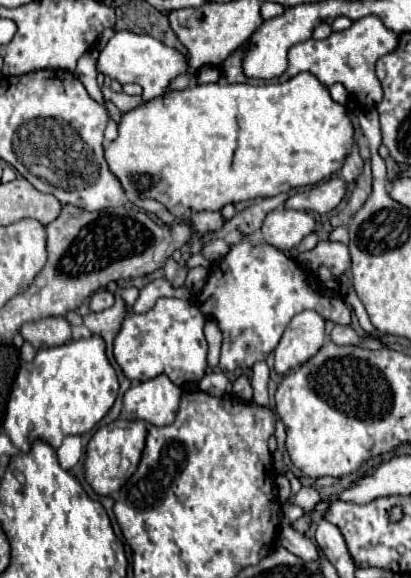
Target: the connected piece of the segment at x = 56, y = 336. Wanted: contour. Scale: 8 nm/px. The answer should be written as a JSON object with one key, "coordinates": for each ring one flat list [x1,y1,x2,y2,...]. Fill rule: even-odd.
{"coordinates":[[46,317,34,323,26,323,20,333,34,349,64,345,72,339,70,323,66,317]]}

